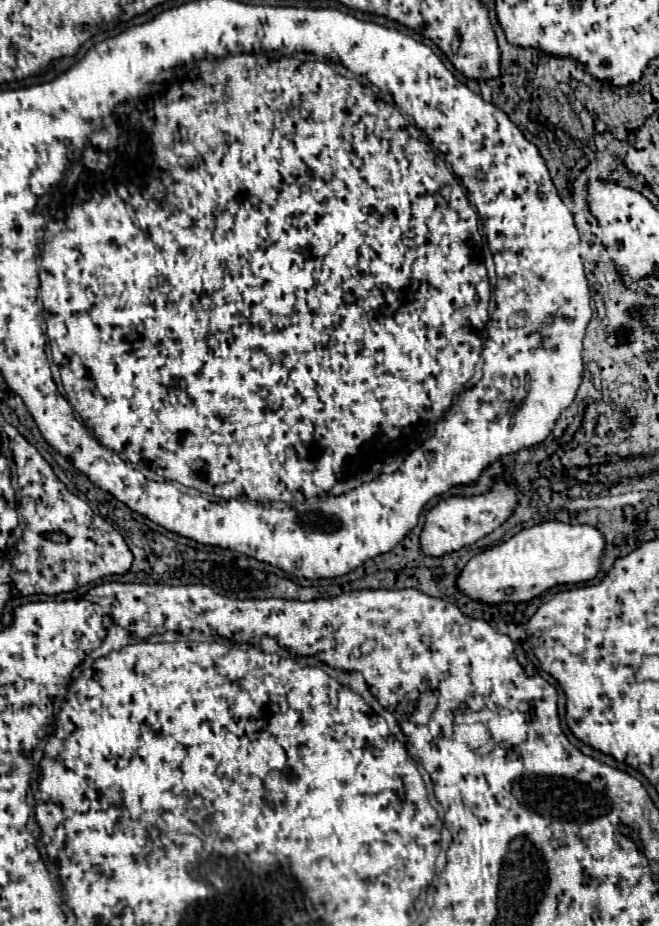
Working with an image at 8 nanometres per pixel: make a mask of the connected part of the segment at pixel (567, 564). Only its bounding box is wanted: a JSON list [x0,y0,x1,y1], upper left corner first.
[459,522,605,604]

